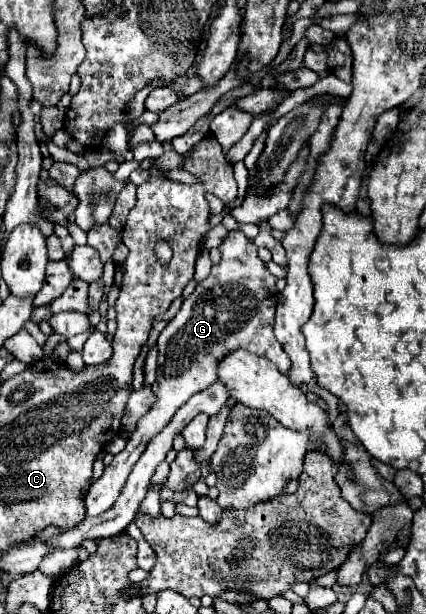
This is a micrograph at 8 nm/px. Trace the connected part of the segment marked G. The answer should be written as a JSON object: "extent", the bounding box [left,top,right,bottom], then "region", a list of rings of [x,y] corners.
{"extent":[85,230,291,516],"region":[[[231,230],[219,250],[223,254],[221,262],[211,268],[211,274],[203,282],[197,284],[195,292],[183,302],[179,314],[159,334],[157,380],[153,384],[153,394],[157,400],[147,410],[147,414],[139,418],[137,428],[131,432],[125,450],[119,452],[113,458],[111,466],[105,468],[103,476],[91,484],[91,490],[85,498],[89,516],[99,516],[115,504],[123,484],[127,482],[127,476],[131,474],[133,464],[145,452],[151,436],[159,434],[165,428],[167,420],[171,420],[171,416],[193,394],[203,392],[217,380],[217,362],[225,354],[245,348],[275,362],[279,372],[283,374],[287,374],[291,368],[289,356],[273,334],[275,304],[279,296],[275,288],[277,278],[267,272],[263,260],[257,256],[257,246],[253,244],[253,240],[249,240],[239,230]]]}

